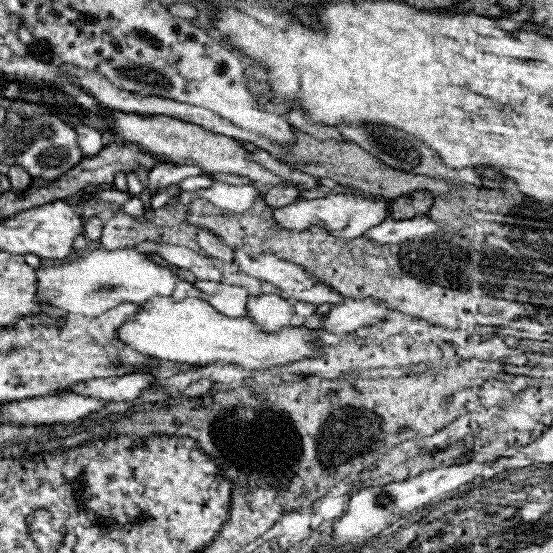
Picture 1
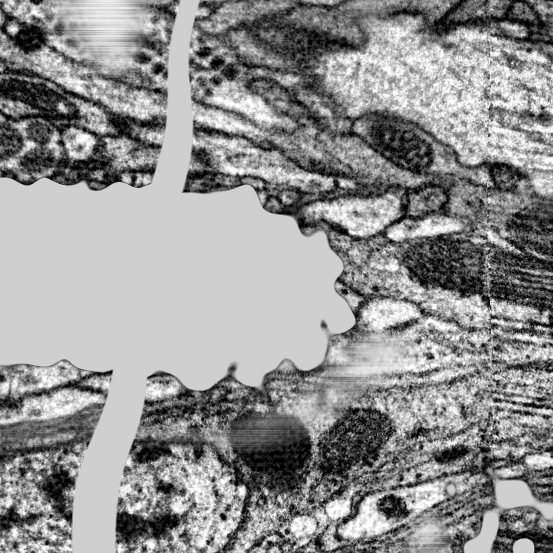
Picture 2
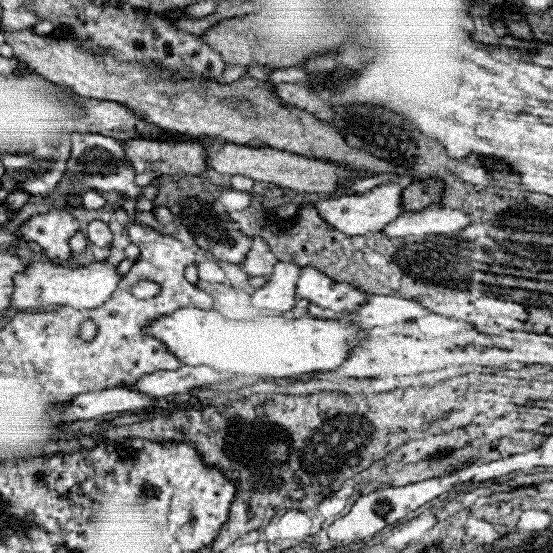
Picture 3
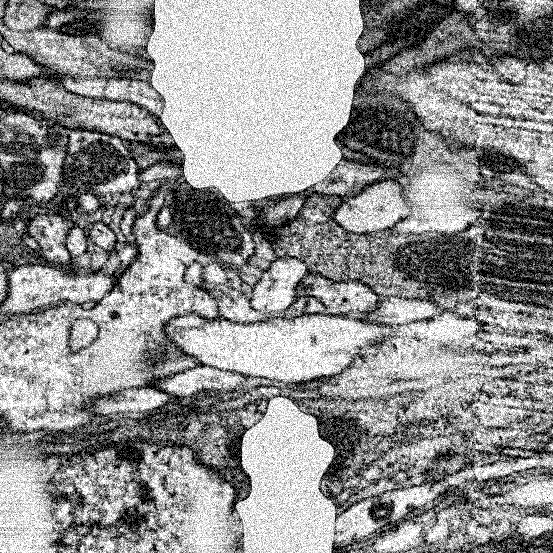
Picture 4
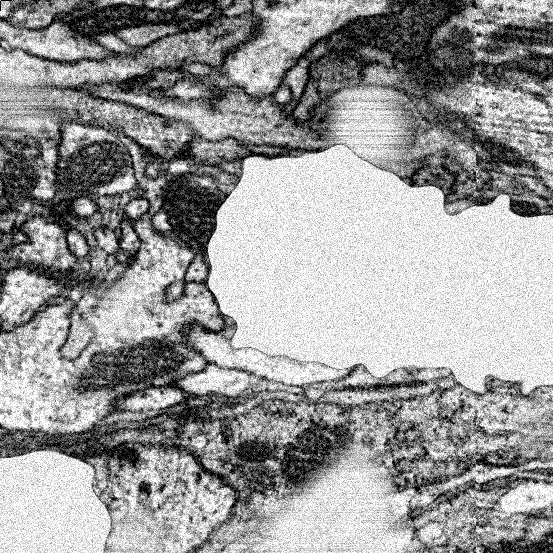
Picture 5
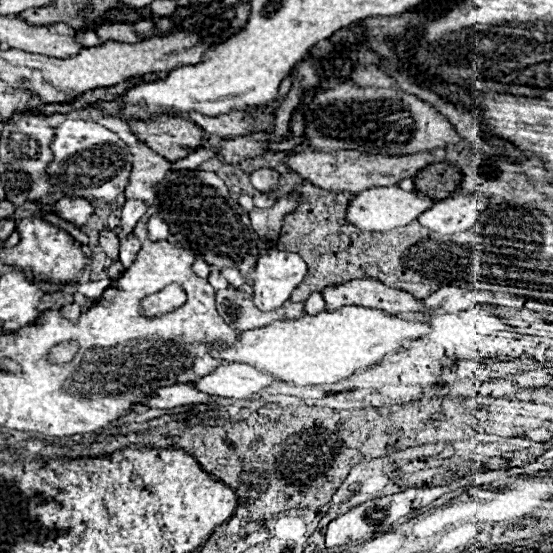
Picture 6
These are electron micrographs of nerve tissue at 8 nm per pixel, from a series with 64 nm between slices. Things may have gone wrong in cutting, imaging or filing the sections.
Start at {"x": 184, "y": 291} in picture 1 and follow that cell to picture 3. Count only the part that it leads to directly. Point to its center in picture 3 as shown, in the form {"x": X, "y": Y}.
{"x": 36, "y": 362}

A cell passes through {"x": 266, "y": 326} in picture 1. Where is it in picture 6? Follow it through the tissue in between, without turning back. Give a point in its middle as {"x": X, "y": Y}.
{"x": 277, "y": 273}

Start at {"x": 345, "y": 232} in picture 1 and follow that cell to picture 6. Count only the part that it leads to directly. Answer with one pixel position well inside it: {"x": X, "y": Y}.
{"x": 382, "y": 209}

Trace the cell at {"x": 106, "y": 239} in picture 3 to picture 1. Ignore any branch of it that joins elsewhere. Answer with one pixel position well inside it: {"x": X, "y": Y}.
{"x": 93, "y": 228}

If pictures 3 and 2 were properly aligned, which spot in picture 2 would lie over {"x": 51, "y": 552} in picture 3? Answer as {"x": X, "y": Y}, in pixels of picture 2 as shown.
{"x": 30, "y": 549}

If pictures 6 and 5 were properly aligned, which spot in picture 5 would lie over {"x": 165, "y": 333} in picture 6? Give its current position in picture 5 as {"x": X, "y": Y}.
{"x": 165, "y": 333}

